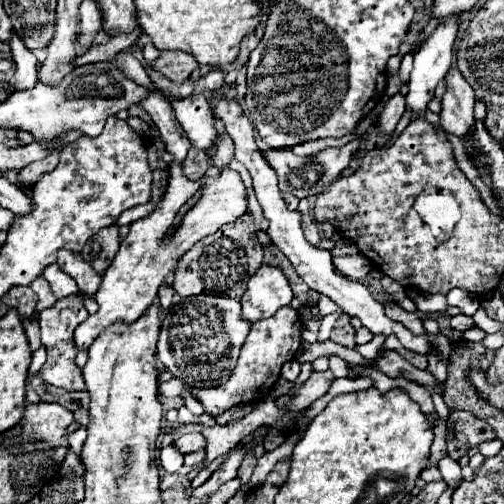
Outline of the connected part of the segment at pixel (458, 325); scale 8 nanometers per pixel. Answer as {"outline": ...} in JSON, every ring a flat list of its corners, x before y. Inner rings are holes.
{"outline":[[456,315,456,317,452,317,450,323,452,323,452,327,454,327,456,331,466,331,466,329,470,329,470,327,476,325,474,319,468,317,468,315]]}

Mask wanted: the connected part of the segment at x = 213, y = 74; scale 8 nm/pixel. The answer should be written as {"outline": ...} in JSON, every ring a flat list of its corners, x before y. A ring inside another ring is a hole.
{"outline":[[218,69,208,71,208,75,204,77,204,81,206,81,206,87,208,87,210,91,220,91,222,85,224,85,224,77,222,77,222,73,220,73]]}

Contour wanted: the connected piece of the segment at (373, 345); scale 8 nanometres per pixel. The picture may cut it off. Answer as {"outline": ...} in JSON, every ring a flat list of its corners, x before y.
{"outline":[[376,335,370,343,366,343,364,345,357,345,354,349,362,355,365,359,373,359,378,354,380,347,382,347,382,343,384,343,384,339,386,337,380,337,380,335]]}

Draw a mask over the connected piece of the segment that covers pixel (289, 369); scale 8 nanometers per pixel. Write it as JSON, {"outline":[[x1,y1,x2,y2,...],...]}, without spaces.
{"outline":[[292,359,292,361,283,365,280,376,287,381,294,382,299,376,300,371,300,363,296,359]]}

